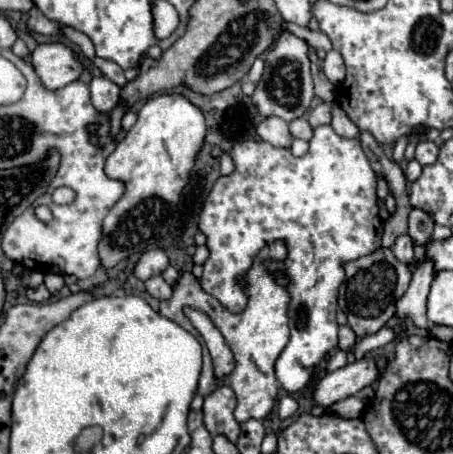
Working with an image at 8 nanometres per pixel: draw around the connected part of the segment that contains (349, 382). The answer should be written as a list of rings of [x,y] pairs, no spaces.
[[[362,359],[342,369],[326,373],[314,387],[312,401],[320,407],[330,407],[336,401],[356,395],[362,387],[374,383],[378,377],[378,369],[374,359]]]

